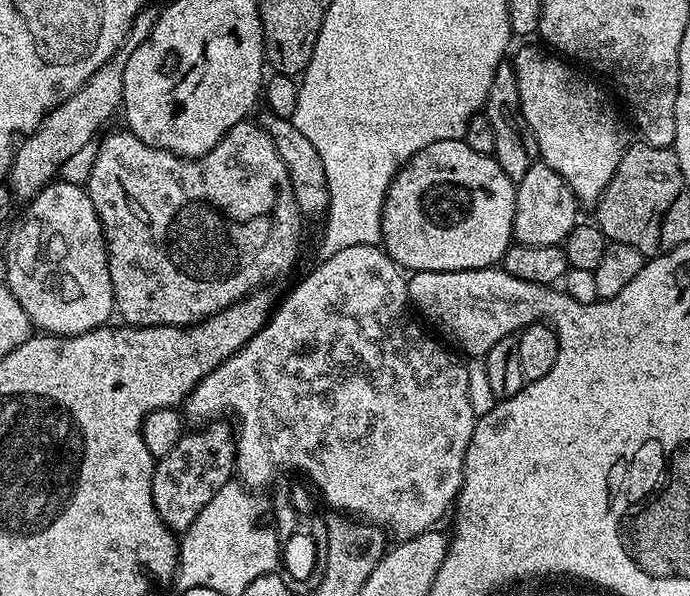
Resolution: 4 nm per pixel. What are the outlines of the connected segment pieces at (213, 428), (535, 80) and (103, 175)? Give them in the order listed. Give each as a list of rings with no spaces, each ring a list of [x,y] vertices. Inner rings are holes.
[[[209,422],[195,430],[185,431],[178,446],[174,446],[174,450],[170,450],[170,454],[159,457],[155,461],[156,469],[152,475],[154,506],[158,510],[162,522],[166,522],[166,526],[177,534],[183,534],[194,522],[194,518],[198,518],[198,514],[202,514],[202,506],[206,506],[206,502],[210,502],[210,498],[214,498],[214,494],[218,494],[218,490],[222,490],[222,486],[226,486],[229,480],[233,479],[236,467],[234,428],[231,423],[224,423],[228,422]]]
[[[526,46],[512,58],[524,127],[542,163],[562,176],[581,205],[595,205],[610,178],[614,178],[614,170],[618,170],[618,162],[622,162],[622,154],[629,146],[630,137],[620,121],[619,110],[592,79],[578,72],[574,69],[577,67],[559,55],[540,48]]]
[[[247,119],[240,124],[235,124],[205,156],[195,158],[176,156],[173,152],[150,146],[139,140],[133,132],[127,130],[112,132],[104,141],[102,140],[95,145],[95,148],[97,147],[96,157],[93,158],[92,169],[88,172],[86,191],[90,202],[94,202],[94,210],[98,214],[100,225],[104,231],[104,244],[108,247],[110,286],[112,287],[114,308],[118,316],[124,319],[121,321],[125,325],[134,328],[149,328],[165,324],[175,328],[187,328],[198,324],[208,316],[226,310],[231,304],[247,296],[249,292],[255,292],[261,286],[267,285],[264,284],[267,280],[282,275],[295,262],[296,255],[300,252],[302,213],[296,204],[294,190],[290,186],[290,174],[286,170],[282,158],[278,158],[278,150],[274,146],[270,134],[266,134],[266,130],[261,128],[259,123]]]

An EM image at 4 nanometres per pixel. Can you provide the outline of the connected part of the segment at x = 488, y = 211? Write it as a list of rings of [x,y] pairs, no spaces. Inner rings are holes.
[[[447,140],[446,142],[434,142],[409,160],[400,173],[390,182],[388,192],[384,196],[384,205],[382,206],[382,230],[380,238],[382,247],[388,253],[388,257],[395,264],[399,264],[401,269],[413,272],[461,272],[471,268],[490,268],[499,265],[504,259],[506,250],[514,242],[512,239],[512,227],[516,217],[516,184],[506,174],[496,161],[495,156],[478,154],[478,150],[470,150],[470,146],[465,140]]]

